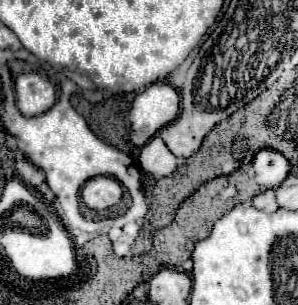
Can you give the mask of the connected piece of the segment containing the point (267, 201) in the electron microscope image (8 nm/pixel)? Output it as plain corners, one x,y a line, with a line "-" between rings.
263,190
261,194
257,194
257,196
251,200
251,206
257,208
257,210
263,210
263,212
275,212
275,210
279,208
273,190

